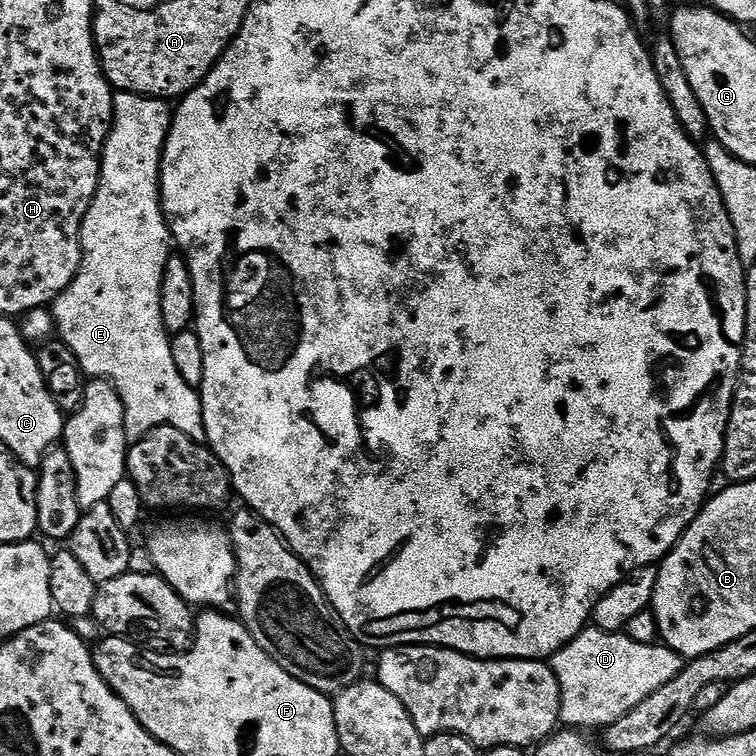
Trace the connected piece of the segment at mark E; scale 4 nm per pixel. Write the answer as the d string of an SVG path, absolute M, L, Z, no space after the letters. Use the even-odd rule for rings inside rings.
M116 92L112 101L114 102L112 130L108 133L108 141L104 144L104 153L100 159L98 190L94 194L94 202L90 202L90 210L86 210L86 218L82 222L82 230L80 231L80 249L82 250L80 269L74 278L74 282L70 282L70 286L66 286L63 294L57 300L52 301L50 305L52 321L56 324L59 339L63 340L64 345L72 351L74 358L78 358L78 366L82 366L85 377L93 380L109 380L118 390L124 407L124 425L129 441L138 441L150 430L161 428L164 424L182 430L190 438L203 441L205 439L204 419L202 418L204 407L200 405L200 394L197 389L191 388L186 382L182 382L182 374L178 374L178 366L174 366L174 354L170 354L172 342L170 334L164 329L162 306L160 305L162 274L170 255L170 249L168 249L168 244L170 248L168 217L164 214L164 205L160 199L160 159L164 157L164 143L168 141L168 132L172 129L174 112L169 101L155 100L153 96L139 96L133 92Z

